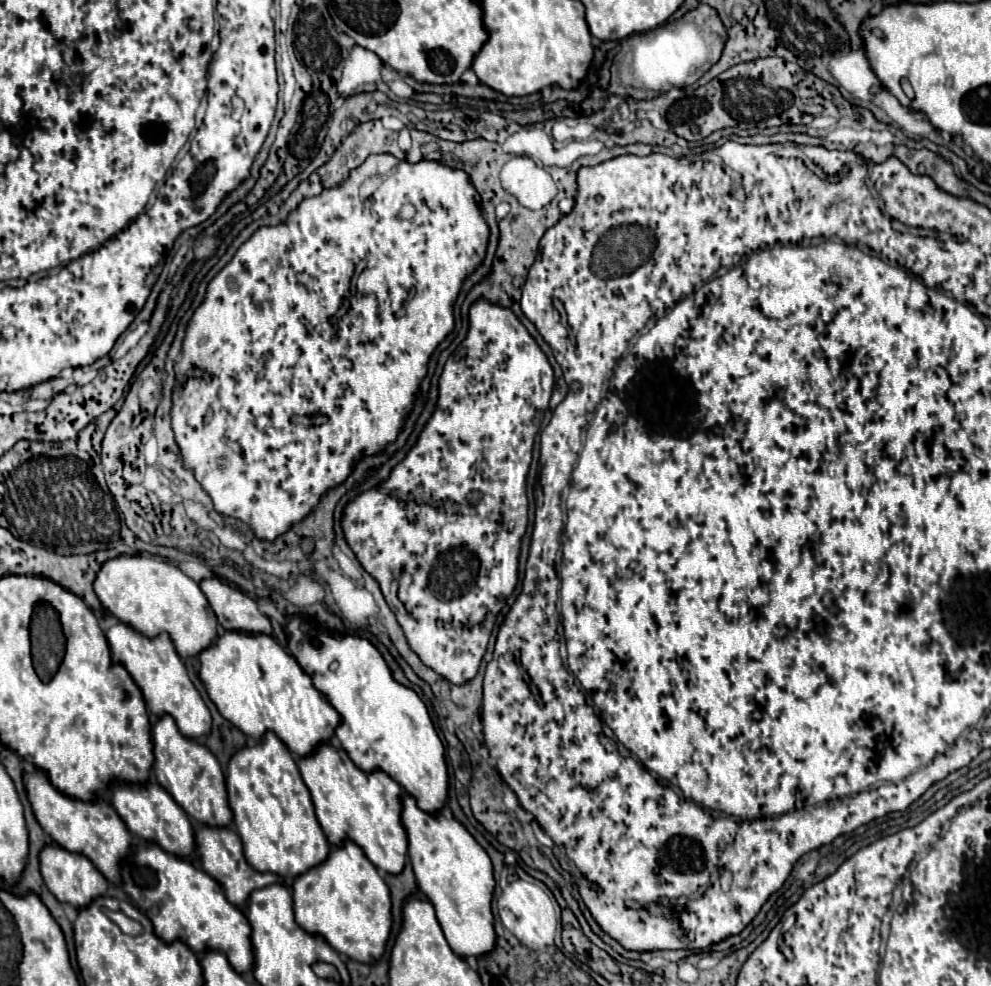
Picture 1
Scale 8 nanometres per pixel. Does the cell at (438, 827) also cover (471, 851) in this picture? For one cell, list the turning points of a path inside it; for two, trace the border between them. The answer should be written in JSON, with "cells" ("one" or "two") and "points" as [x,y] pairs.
{"cells":"one","points":[[457,838]]}

